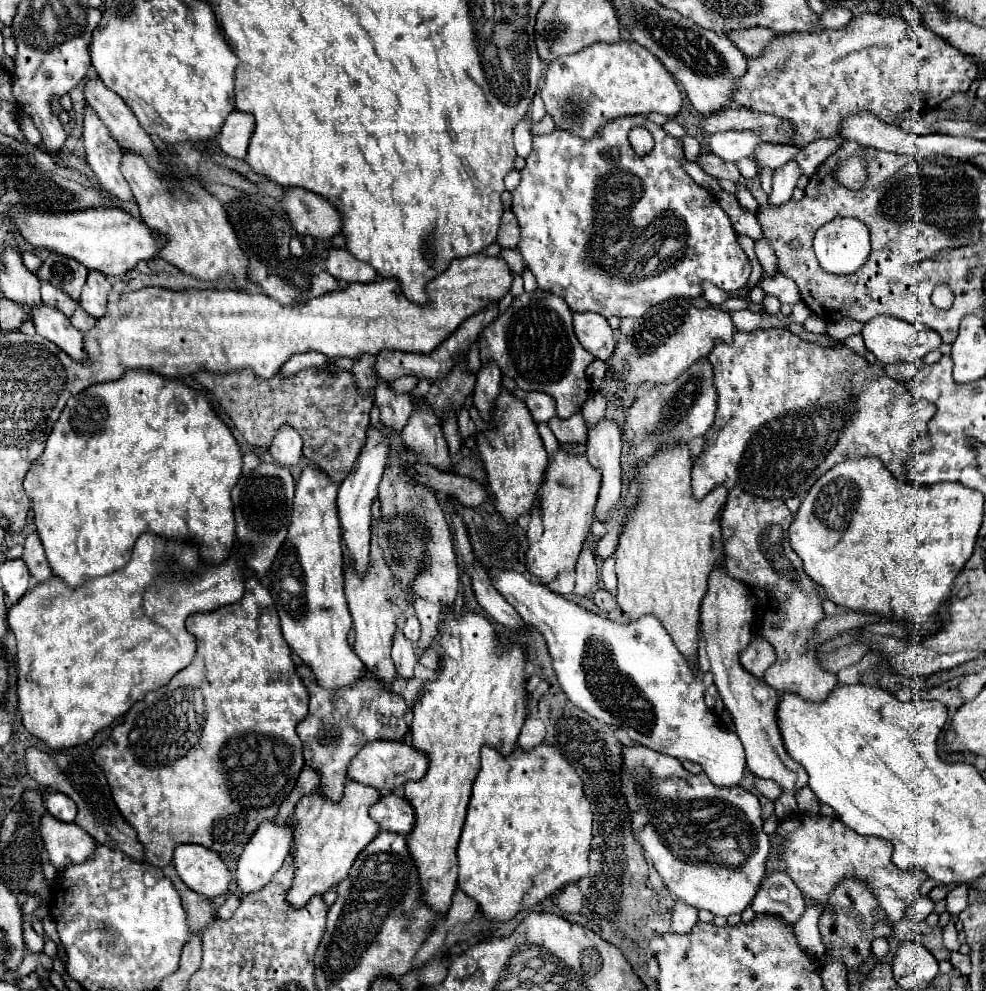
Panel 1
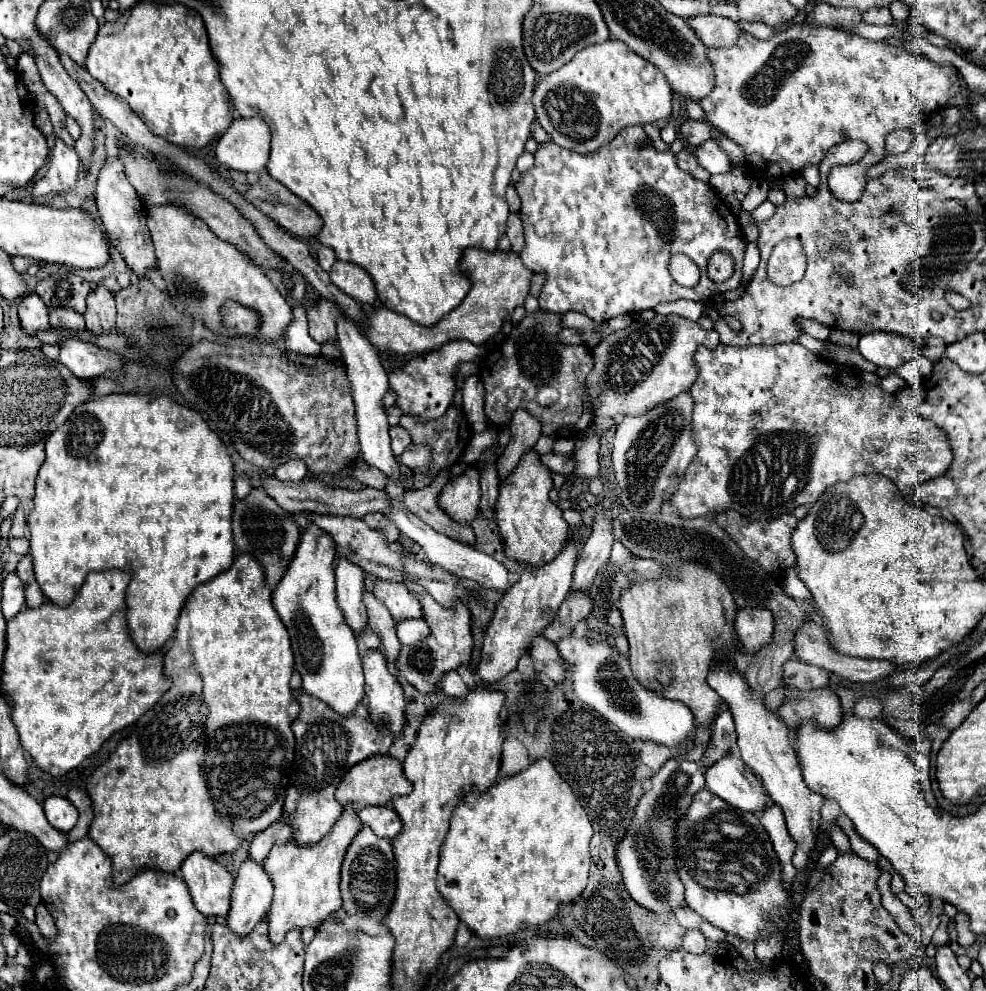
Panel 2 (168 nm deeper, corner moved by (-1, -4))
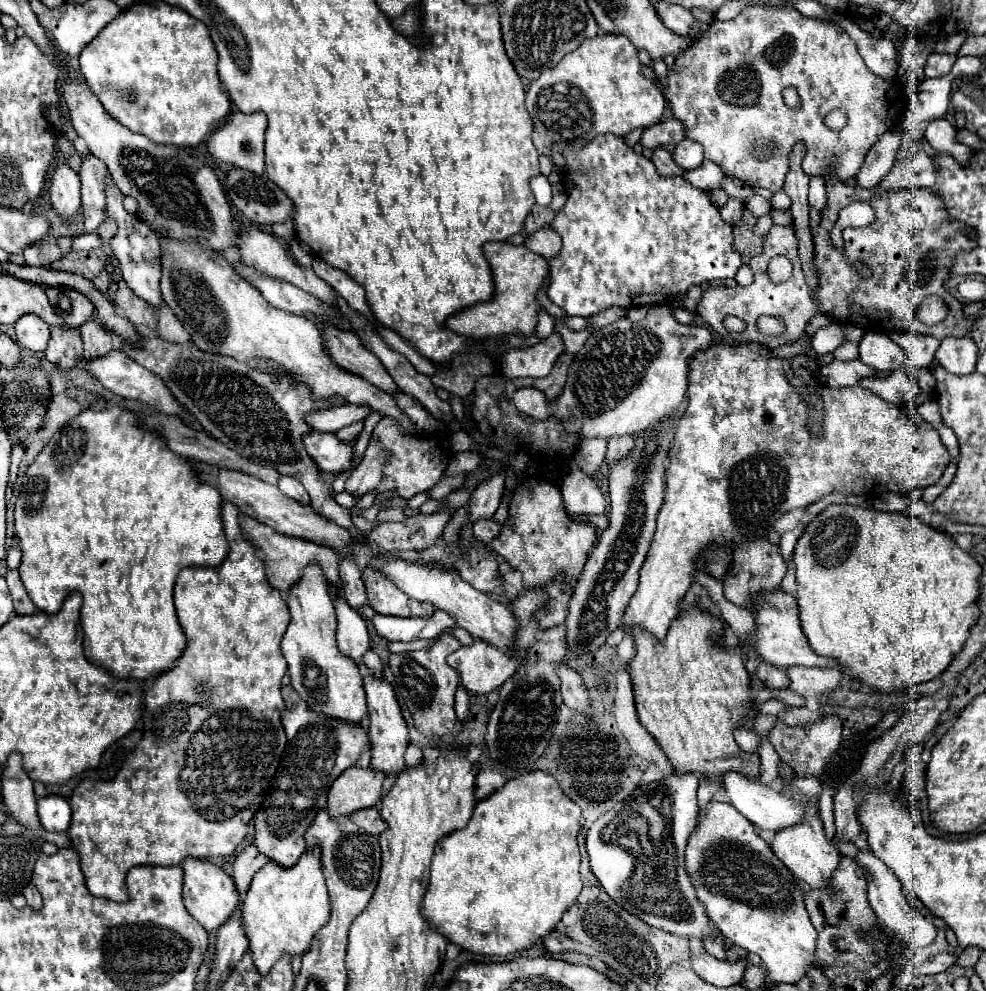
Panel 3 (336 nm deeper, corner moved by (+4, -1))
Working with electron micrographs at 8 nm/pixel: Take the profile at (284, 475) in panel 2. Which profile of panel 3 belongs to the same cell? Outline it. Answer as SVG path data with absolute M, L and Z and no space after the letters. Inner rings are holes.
M281 474L281 476L279 476L279 482L277 482L277 488L279 488L285 496L289 496L289 498L299 500L301 504L309 504L307 490L305 490L305 488L303 488L303 484L301 484L299 480L295 480L293 476Z

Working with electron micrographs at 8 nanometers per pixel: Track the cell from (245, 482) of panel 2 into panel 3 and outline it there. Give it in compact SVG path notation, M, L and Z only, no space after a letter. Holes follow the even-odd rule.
M225 502L223 504L223 528L227 534L229 542L229 554L223 560L221 566L215 568L185 568L177 576L175 584L175 610L179 624L183 628L183 634L187 638L187 646L179 660L165 670L163 674L155 676L147 690L145 690L145 712L143 712L143 740L135 746L131 754L127 754L123 766L117 770L115 778L111 782L99 782L85 778L79 782L79 786L73 790L71 796L71 808L73 808L73 818L69 826L69 836L73 842L73 848L81 854L81 870L85 874L87 888L93 896L103 896L111 898L115 902L121 902L123 896L127 896L123 884L125 884L125 874L129 868L137 864L153 864L153 866L179 866L187 856L193 858L211 858L211 856L229 856L235 852L235 848L243 842L249 822L261 808L261 802L265 800L265 794L269 792L271 778L275 776L275 770L279 766L281 754L285 750L285 730L281 726L281 712L285 710L283 698L281 698L281 678L287 674L287 662L283 660L281 654L281 638L287 630L287 604L283 604L283 598L279 592L275 592L265 578L263 572L263 558L247 544L247 538L239 532L239 508L235 504Z

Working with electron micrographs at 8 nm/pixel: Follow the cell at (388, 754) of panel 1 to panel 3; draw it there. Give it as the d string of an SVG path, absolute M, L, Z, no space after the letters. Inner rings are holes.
M351 766L343 772L329 790L327 810L331 816L357 812L361 808L373 808L381 800L385 776L373 768Z

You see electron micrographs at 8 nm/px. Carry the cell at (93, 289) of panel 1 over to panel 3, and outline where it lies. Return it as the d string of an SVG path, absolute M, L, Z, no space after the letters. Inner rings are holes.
M91 316L81 328L85 356L103 356L113 350L113 334L95 318Z

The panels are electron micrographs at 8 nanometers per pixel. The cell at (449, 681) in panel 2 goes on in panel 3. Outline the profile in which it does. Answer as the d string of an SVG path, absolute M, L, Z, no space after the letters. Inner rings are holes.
M459 686L455 692L455 710L457 710L459 720L465 720L469 714L469 694L463 686Z

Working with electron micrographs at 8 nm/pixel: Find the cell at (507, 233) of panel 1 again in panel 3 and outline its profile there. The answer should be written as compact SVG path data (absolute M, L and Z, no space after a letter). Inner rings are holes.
M541 228L537 232L533 232L531 236L525 238L525 246L541 256L555 256L561 248L561 238L557 236L557 232L549 230L549 228Z

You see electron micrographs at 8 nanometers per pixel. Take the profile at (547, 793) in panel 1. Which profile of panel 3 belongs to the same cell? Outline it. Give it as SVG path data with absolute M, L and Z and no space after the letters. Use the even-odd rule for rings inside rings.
M531 770L509 780L501 790L475 806L465 828L453 830L437 842L431 862L431 880L423 900L423 914L449 942L475 954L507 956L529 948L559 924L563 912L581 892L579 830L581 808L563 794L549 772Z

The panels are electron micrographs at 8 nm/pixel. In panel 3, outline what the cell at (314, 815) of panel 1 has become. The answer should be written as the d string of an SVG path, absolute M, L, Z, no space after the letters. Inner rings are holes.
M313 846L311 850L303 852L299 862L291 868L277 862L265 864L255 874L241 904L241 912L249 938L249 950L253 952L255 966L261 974L267 974L283 952L289 952L291 956L303 954L309 948L315 932L327 924L331 914L331 900L321 868L321 848Z

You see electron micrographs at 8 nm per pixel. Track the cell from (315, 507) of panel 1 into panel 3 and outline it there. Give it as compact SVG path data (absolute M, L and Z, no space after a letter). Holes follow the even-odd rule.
M311 562L303 568L301 578L287 590L285 602L291 622L283 636L281 650L289 664L291 686L303 700L307 700L313 712L323 712L347 722L361 722L367 714L361 672L359 666L337 648L335 610L331 608L329 582L323 578L319 564Z

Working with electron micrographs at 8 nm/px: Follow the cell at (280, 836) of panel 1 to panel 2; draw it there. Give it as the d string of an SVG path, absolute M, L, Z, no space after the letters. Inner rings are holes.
M246 859L238 871L232 891L232 907L228 913L228 927L234 935L246 937L268 913L272 889L272 881L264 873L264 867L252 859Z

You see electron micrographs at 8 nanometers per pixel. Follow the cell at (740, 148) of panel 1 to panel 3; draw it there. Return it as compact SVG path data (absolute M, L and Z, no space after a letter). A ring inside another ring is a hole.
M689 138L681 140L681 142L675 146L673 158L675 158L675 162L677 162L681 168L685 168L685 170L699 168L699 166L703 164L703 160L705 160L701 144L699 144L699 142L693 142L693 140L689 140Z

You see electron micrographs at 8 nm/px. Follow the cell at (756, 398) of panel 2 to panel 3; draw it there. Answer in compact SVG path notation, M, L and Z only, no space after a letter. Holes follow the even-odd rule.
M715 344L709 346L707 350L699 350L693 354L693 358L689 360L689 390L687 390L687 410L679 420L679 438L677 438L677 430L675 430L675 440L673 440L673 448L669 452L669 468L667 468L667 494L665 494L665 502L661 506L661 512L657 516L657 532L653 536L651 548L647 552L645 564L641 568L639 574L639 588L637 592L631 596L631 602L627 606L627 612L623 616L621 628L623 630L631 630L633 624L639 624L641 628L645 628L647 632L651 632L657 638L663 638L667 634L667 628L671 624L671 620L677 616L679 612L679 604L691 584L691 576L695 572L693 568L693 560L695 556L707 546L707 542L711 540L739 540L739 538L747 538L747 534L763 534L767 532L765 528L771 526L781 514L785 514L787 510L793 508L807 508L809 504L821 500L827 494L857 494L857 496L881 496L883 492L907 492L907 490L915 490L915 488L927 488L929 484L935 484L947 464L949 464L949 454L945 444L941 442L939 432L921 418L921 414L913 408L913 412L903 410L897 404L885 402L883 398L879 398L877 394L861 388L859 384L855 386L845 386L845 388L831 388L823 382L817 382L811 386L811 394L819 396L823 402L823 416L821 416L821 424L819 424L819 434L811 434L809 432L809 402L803 398L803 394L799 394L799 390L789 382L789 376L793 374L791 370L791 360L789 358L777 358L773 354L769 354L767 348L759 346L759 344L739 344L739 346L725 346L725 344Z

